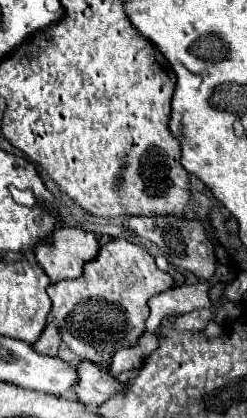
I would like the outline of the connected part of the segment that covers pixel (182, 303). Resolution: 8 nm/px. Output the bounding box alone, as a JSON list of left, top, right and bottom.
[148,281,214,331]

